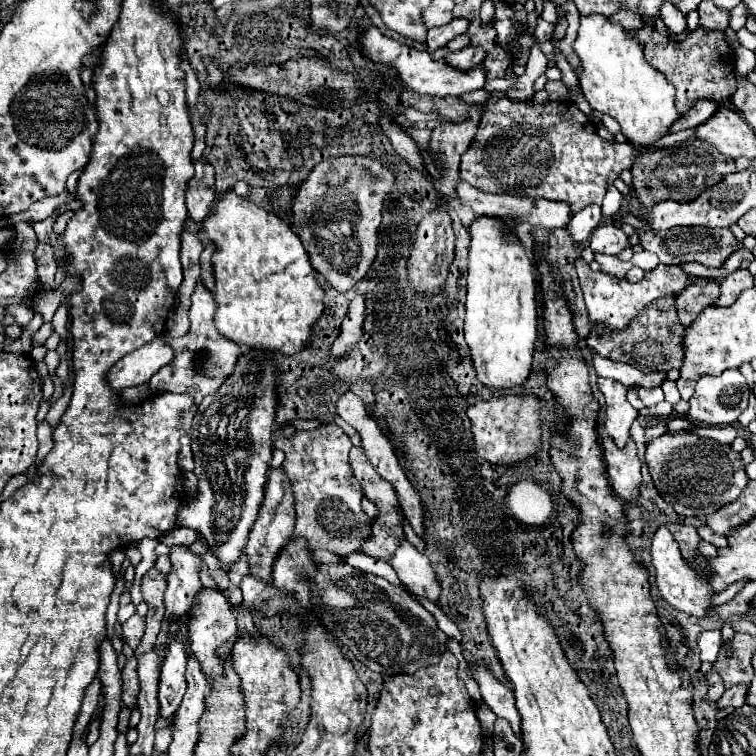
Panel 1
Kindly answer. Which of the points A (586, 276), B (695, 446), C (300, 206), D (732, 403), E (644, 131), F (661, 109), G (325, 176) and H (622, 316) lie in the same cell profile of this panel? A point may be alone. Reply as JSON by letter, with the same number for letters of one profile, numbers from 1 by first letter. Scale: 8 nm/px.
{"A":1,"B":2,"C":3,"D":4,"E":5,"F":5,"G":3,"H":1}

